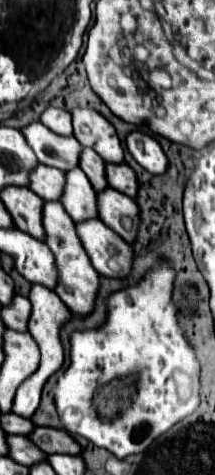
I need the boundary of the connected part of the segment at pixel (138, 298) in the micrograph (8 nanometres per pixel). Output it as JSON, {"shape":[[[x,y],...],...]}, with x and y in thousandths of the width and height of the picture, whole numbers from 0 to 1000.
{"shape":[[[730,552],[637,602],[507,623],[507,665],[479,691],[330,703],[330,771],[256,813],[274,880],[312,909],[395,918],[544,964],[665,952],[730,918],[926,855],[926,766],[823,682],[823,648],[795,632],[805,585],[814,568],[777,552]]]}

